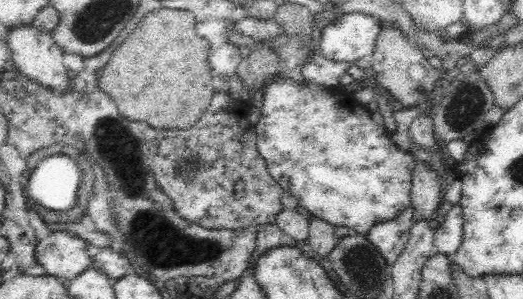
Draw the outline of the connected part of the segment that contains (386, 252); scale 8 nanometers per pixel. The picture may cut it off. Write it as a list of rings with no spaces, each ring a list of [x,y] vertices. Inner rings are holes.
[[[411,205],[408,209],[404,209],[404,213],[399,213],[396,219],[378,223],[366,233],[370,243],[378,248],[389,264],[394,263],[404,249],[413,223],[412,217],[414,217],[414,209]]]

